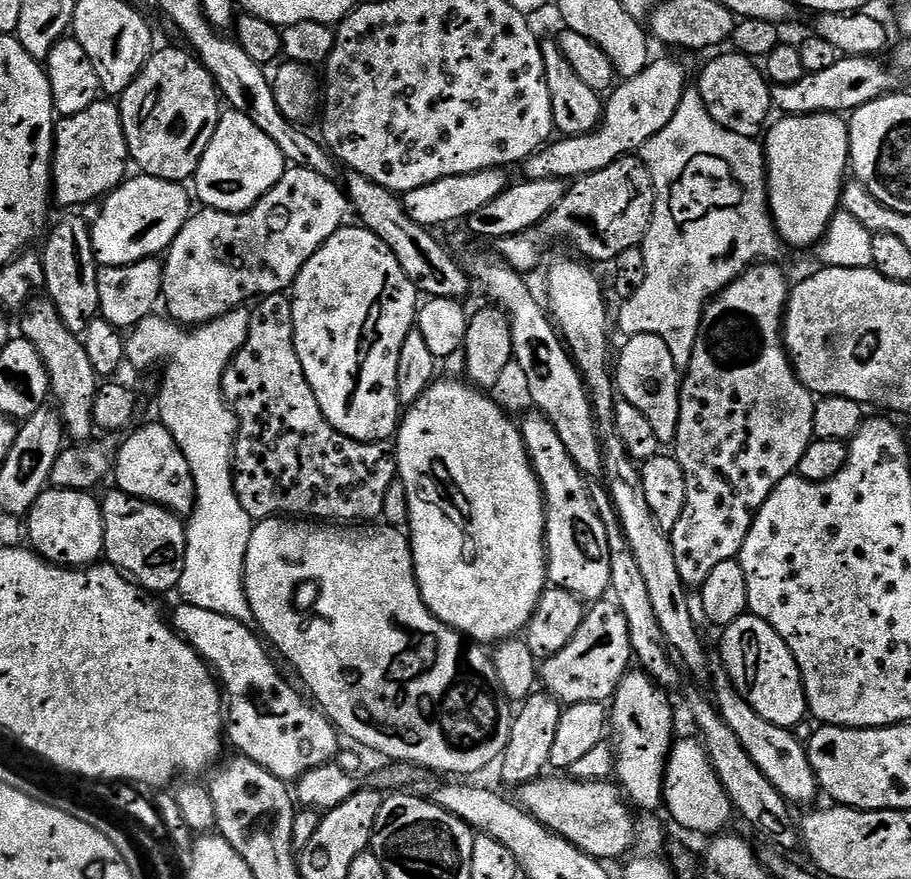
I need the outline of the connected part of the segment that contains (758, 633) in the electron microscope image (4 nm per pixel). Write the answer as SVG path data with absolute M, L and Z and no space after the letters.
M745 614L740 616L733 624L727 625L723 629L724 637L720 640L720 654L724 658L722 660L723 668L730 674L730 678L734 682L734 686L737 690L742 694L742 698L746 698L746 702L751 706L757 714L760 715L762 719L766 722L770 722L774 726L778 726L779 728L786 728L789 730L795 729L795 724L800 724L805 718L809 715L808 702L807 702L807 694L804 692L804 682L803 678L800 674L800 668L798 662L795 660L794 654L789 650L788 644L784 639L775 632L768 623L762 618L758 618L757 616L753 616L751 614Z

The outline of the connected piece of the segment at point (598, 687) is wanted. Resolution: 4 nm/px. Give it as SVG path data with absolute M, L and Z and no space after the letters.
M599 599L585 611L582 626L578 626L578 634L574 634L574 638L570 638L570 642L566 642L558 654L543 661L542 684L564 706L604 702L607 696L608 699L615 697L616 688L629 671L628 663L633 663L633 660L626 614L611 599Z

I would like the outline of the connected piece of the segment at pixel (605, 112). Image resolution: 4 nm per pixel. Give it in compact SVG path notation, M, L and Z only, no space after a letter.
M653 59L642 74L627 77L620 83L611 89L602 108L602 119L595 130L585 132L583 136L553 139L523 161L523 175L529 180L572 182L610 166L623 156L639 153L644 144L662 131L670 118L674 118L684 93L690 88L688 72L676 60Z

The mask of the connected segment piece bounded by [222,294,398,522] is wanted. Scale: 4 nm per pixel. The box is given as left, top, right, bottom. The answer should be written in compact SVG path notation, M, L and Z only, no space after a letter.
M277 294L265 296L251 309L252 321L246 342L232 357L232 362L224 372L222 381L222 395L230 405L237 422L236 439L234 441L234 479L238 502L242 502L242 510L254 522L271 520L273 518L311 518L316 522L372 522L384 512L384 503L388 500L388 491L398 480L396 458L393 449L384 442L365 442L351 440L341 434L337 428L330 426L330 422L322 414L318 406L318 398L314 398L314 390L306 382L306 374L302 370L302 362L294 346L294 314L292 301L287 295Z

